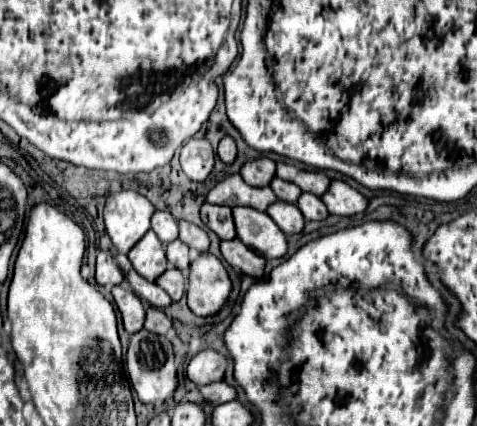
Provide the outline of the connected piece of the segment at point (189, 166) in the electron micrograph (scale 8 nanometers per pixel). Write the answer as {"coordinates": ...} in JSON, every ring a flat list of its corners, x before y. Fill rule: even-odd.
{"coordinates":[[190,139,180,151,180,165,192,181,206,181,214,169,214,149,206,139]]}

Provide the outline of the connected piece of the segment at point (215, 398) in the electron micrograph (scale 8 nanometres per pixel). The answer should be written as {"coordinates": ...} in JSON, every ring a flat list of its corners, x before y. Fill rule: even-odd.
{"coordinates":[[216,381,216,383,210,383,210,385,204,385,200,387,200,393,204,395,206,401,214,403,214,405,220,405,220,403,228,403,232,399,236,399,236,389,230,387,228,383,224,381]]}

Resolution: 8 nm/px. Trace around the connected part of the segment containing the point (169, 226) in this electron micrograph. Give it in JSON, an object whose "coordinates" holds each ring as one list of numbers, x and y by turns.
{"coordinates":[[156,211,152,215,152,229,164,245,178,239,178,221,168,211]]}

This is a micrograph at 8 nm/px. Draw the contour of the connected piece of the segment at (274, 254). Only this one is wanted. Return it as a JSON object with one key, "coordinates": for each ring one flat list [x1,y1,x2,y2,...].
{"coordinates":[[234,207,234,223,238,231,238,239,258,255,266,259,280,259,288,251,286,235,282,229,270,219,268,213,250,209,250,207]]}

